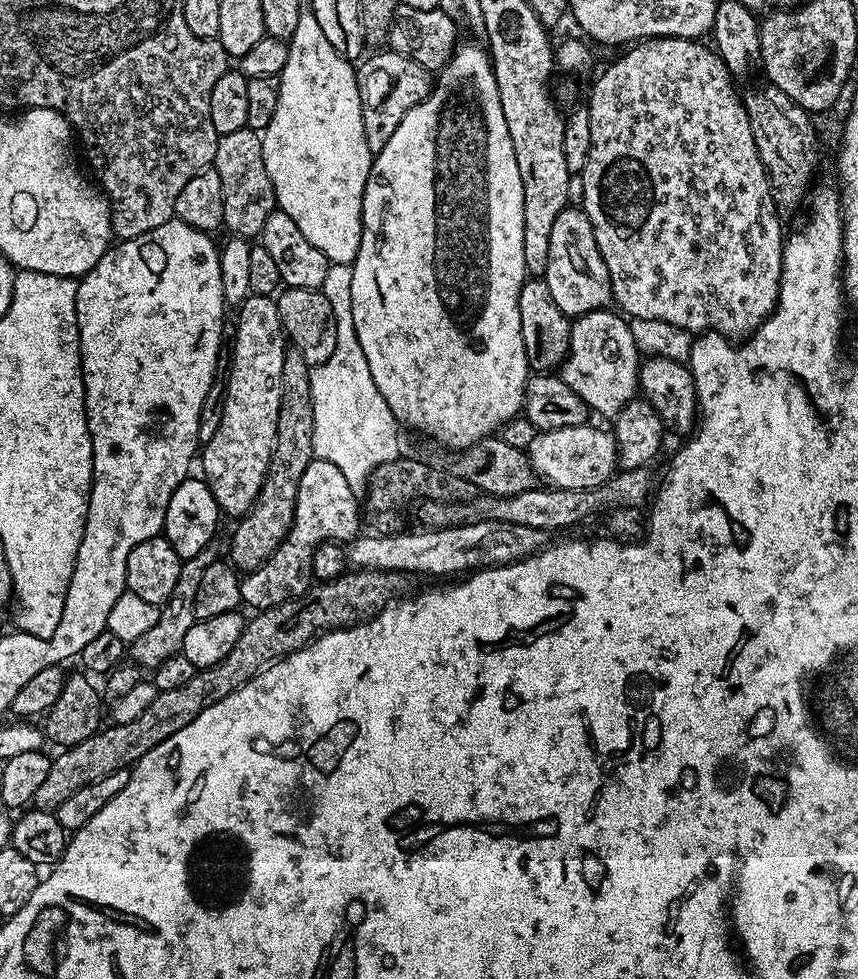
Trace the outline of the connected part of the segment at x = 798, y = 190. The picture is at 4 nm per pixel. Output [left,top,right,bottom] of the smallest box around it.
[742,82,820,205]

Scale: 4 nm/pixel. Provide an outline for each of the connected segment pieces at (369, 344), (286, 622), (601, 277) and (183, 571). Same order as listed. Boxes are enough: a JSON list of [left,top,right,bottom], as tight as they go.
[[351,43,530,450],[32,570,409,810],[542,206,613,312],[131,546,218,670]]

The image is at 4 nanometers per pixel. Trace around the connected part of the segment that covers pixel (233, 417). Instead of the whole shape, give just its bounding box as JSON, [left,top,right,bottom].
[202,296,286,518]

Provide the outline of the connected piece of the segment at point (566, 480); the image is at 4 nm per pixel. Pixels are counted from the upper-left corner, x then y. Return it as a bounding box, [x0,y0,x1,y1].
[526,422,618,491]

